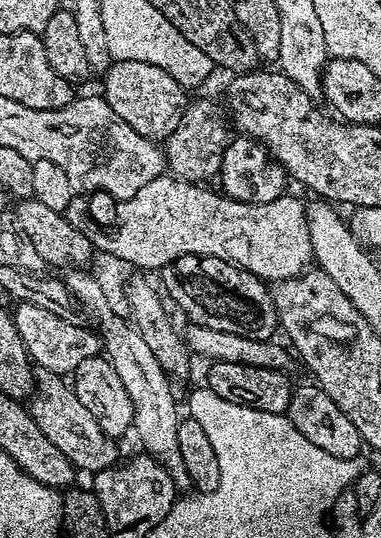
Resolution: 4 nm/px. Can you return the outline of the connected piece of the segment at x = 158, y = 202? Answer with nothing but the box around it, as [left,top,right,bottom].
[65,175,314,283]

